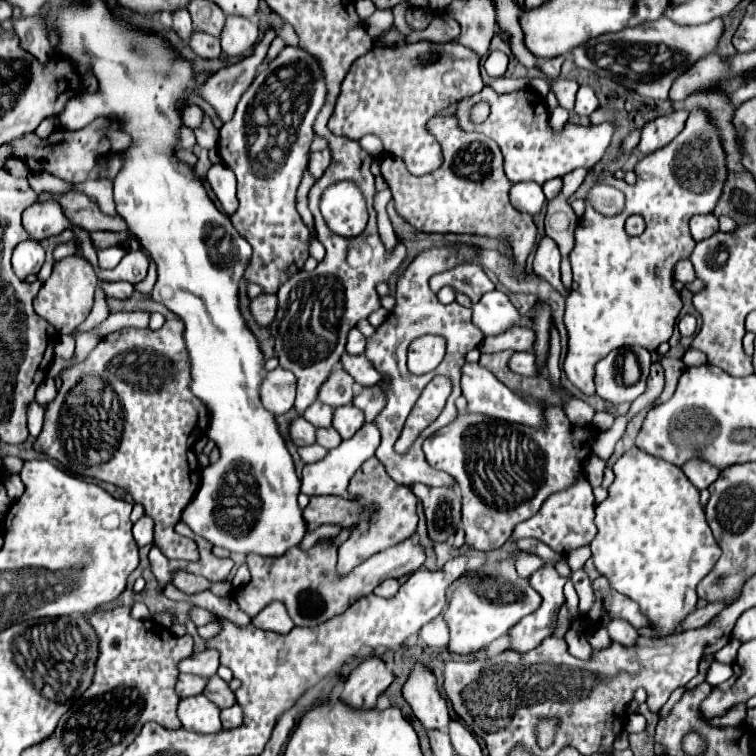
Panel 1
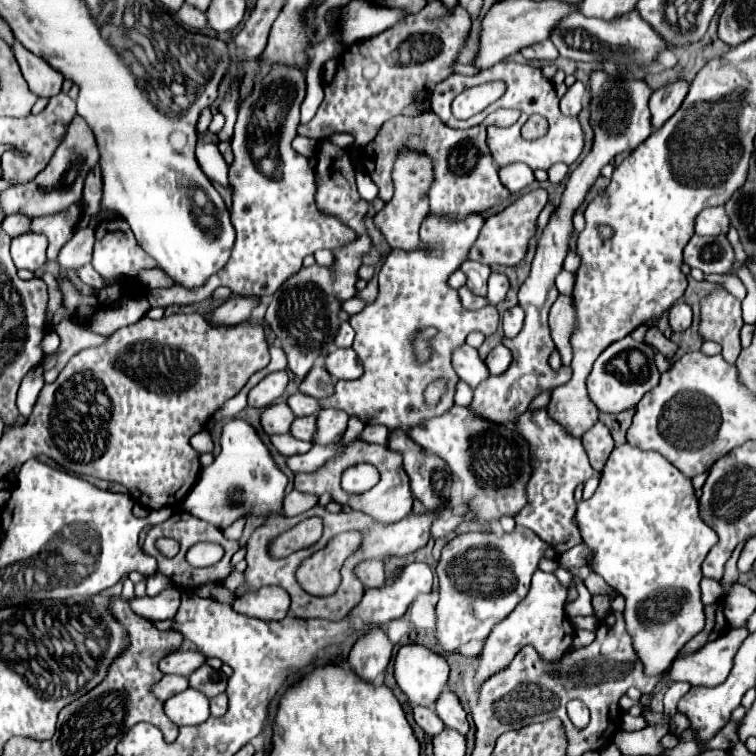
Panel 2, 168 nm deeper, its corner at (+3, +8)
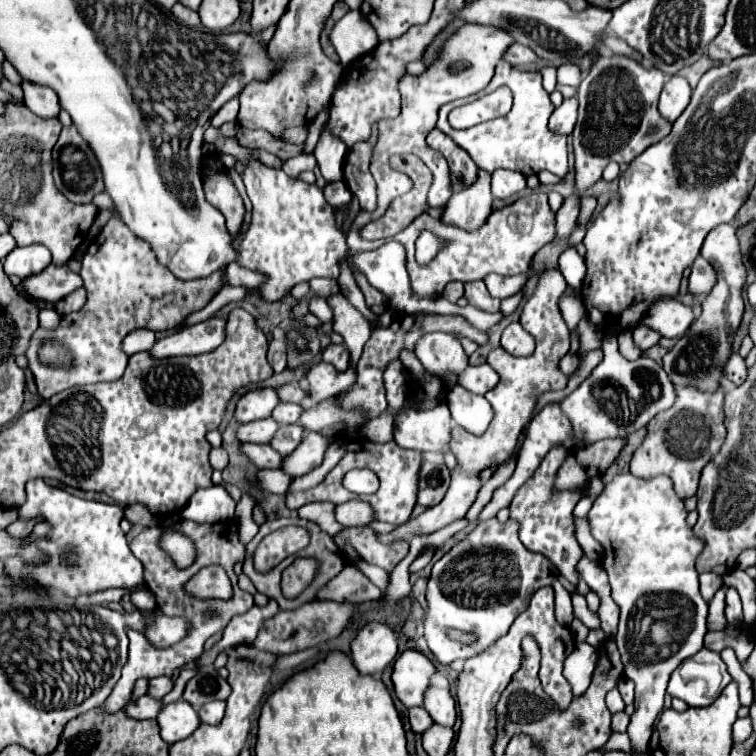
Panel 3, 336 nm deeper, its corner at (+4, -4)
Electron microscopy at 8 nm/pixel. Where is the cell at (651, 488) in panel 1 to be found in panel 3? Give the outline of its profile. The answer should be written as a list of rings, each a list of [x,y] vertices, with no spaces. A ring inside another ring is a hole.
[[[630,472],[616,474],[594,500],[586,520],[590,524],[590,534],[602,546],[602,566],[610,576],[612,598],[620,606],[620,626],[616,634],[618,652],[624,662],[624,674],[636,684],[636,712],[634,706],[626,706],[626,714],[632,716],[628,724],[628,736],[638,754],[648,750],[648,740],[652,736],[652,726],[656,716],[662,712],[668,678],[678,668],[678,664],[694,656],[704,646],[704,634],[708,630],[708,604],[700,596],[698,572],[694,568],[696,558],[700,556],[704,542],[694,536],[692,528],[686,522],[688,510],[684,500],[674,492],[672,480],[666,476],[654,476],[642,480]]]

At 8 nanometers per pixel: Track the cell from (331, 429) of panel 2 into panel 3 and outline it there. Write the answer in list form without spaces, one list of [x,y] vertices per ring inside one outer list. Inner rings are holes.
[[[306,432],[302,444],[290,456],[284,458],[282,470],[294,478],[314,470],[316,466],[322,464],[328,446],[330,446],[328,436],[324,436],[320,432]]]

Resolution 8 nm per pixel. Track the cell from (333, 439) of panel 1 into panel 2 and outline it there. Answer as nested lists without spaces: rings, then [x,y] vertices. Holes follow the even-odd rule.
[[[301,416],[301,418],[295,418],[293,424],[291,424],[291,432],[289,432],[293,438],[297,440],[305,440],[305,442],[311,442],[313,440],[313,434],[315,434],[315,416]]]

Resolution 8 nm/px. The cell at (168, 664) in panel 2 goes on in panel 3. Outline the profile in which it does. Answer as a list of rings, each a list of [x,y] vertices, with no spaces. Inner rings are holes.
[[[158,676],[158,678],[150,680],[148,694],[152,698],[164,698],[172,688],[174,688],[174,680],[170,676]]]

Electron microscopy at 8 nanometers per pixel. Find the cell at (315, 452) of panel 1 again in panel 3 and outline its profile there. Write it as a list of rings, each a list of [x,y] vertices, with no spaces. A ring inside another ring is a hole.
[[[242,444],[242,452],[258,466],[258,468],[282,468],[284,456],[274,452],[270,444]]]

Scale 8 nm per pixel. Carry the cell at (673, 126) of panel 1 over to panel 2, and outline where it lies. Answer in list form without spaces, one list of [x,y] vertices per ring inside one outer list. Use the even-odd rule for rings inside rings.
[[[675,80],[673,84],[667,84],[653,92],[653,96],[649,100],[653,128],[661,128],[665,124],[665,120],[677,112],[677,108],[681,106],[681,102],[687,96],[687,90],[689,90],[689,84],[685,80]]]

